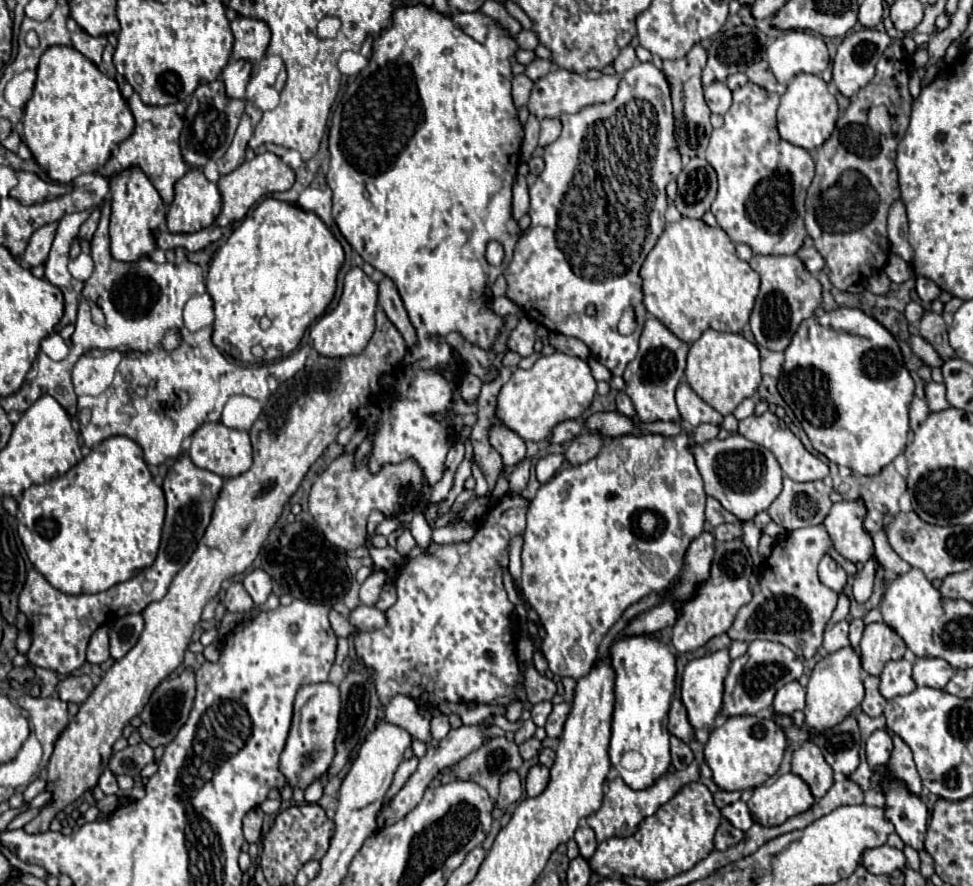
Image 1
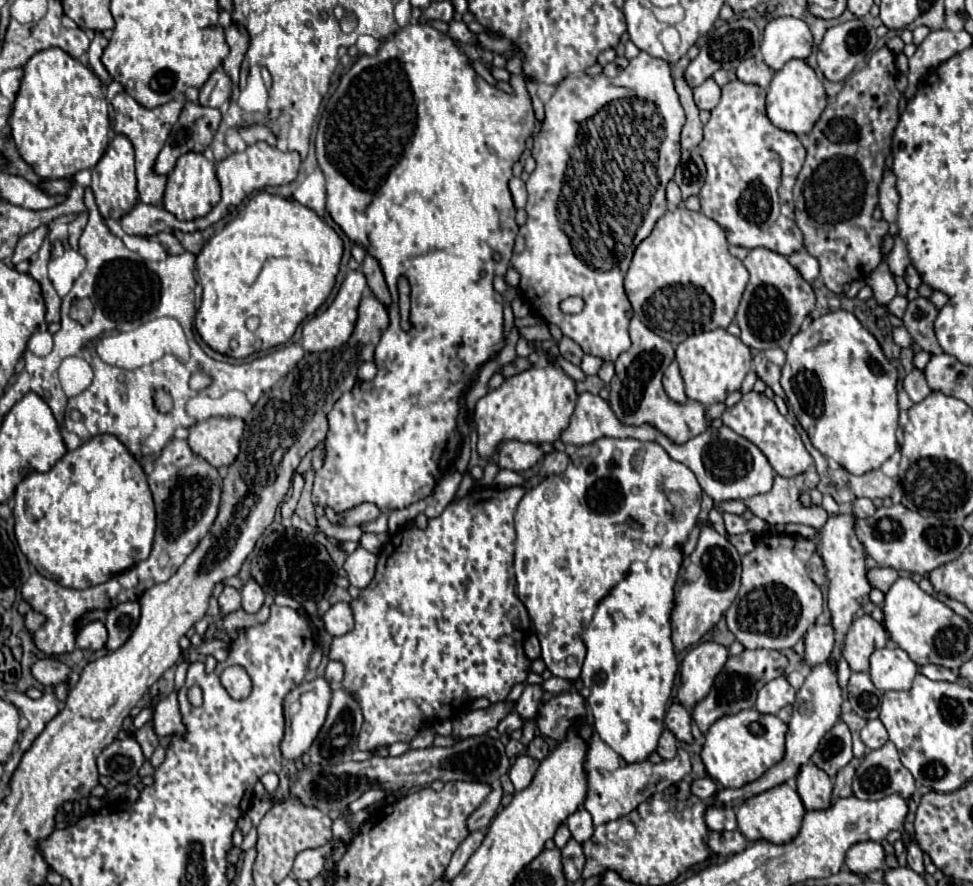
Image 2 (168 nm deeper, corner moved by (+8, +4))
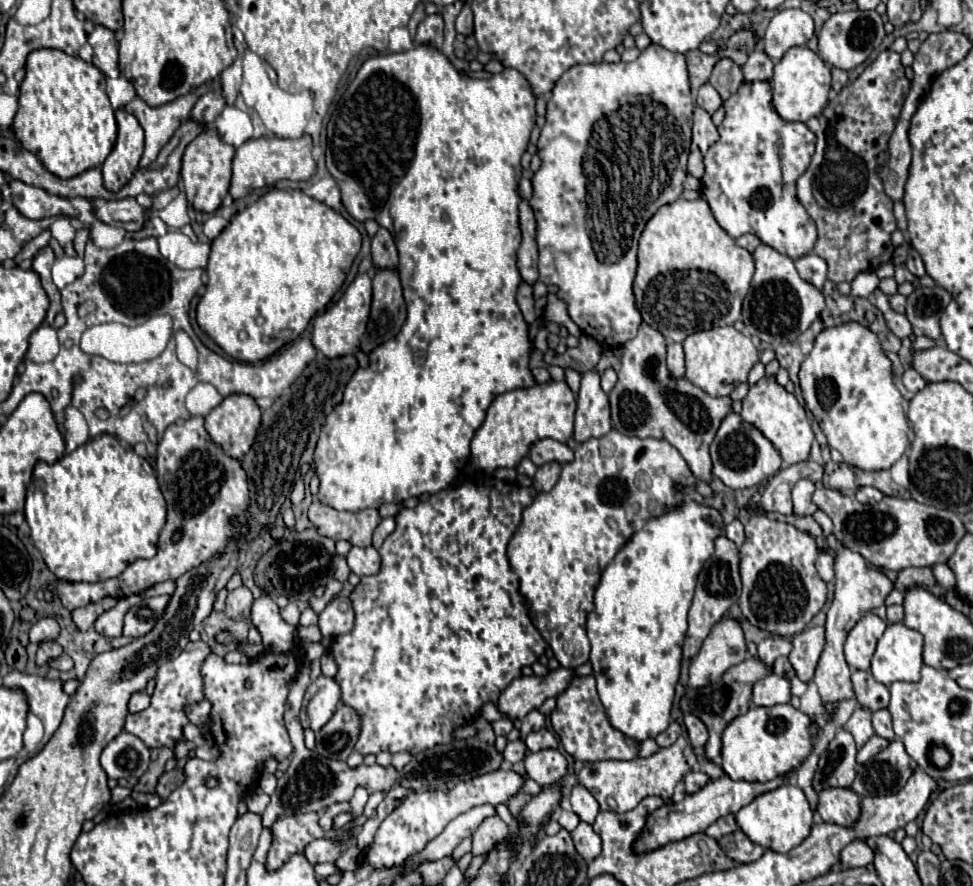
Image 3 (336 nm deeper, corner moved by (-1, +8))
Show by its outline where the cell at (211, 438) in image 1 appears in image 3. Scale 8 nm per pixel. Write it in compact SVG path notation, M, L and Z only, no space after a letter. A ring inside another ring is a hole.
M232 394L232 398L224 398L206 416L206 430L228 456L240 460L256 440L260 416L262 412L254 398L248 398L248 394Z

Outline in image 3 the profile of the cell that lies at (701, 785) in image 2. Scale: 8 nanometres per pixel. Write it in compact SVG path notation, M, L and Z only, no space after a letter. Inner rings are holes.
M688 772L686 776L684 776L684 792L686 794L692 794L692 792L696 792L696 790L700 790L706 782L708 782L710 778L704 774L704 772Z

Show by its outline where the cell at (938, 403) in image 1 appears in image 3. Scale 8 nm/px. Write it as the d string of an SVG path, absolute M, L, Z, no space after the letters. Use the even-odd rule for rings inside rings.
M908 368L908 370L904 372L904 376L902 376L902 384L906 386L906 390L918 392L918 390L922 390L922 388L926 386L926 380L924 380L914 368Z

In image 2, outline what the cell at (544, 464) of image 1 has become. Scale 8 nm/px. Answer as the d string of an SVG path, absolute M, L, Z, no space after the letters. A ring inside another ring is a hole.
M501 470L495 478L495 484L497 486L503 486L503 488L509 488L509 486L523 486L523 476L513 472L513 470Z

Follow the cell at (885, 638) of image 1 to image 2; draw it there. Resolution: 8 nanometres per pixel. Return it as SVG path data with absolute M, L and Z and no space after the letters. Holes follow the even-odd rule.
M863 614L853 620L843 646L843 656L849 662L853 672L869 670L869 656L873 650L887 646L885 628L875 622L869 614Z

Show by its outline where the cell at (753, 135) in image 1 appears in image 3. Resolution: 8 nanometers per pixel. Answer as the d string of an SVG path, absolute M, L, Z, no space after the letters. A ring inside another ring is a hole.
M744 82L744 84L740 86L740 90L738 90L736 94L732 94L732 96L724 102L724 106L726 106L726 118L724 118L724 122L718 126L720 140L718 140L718 142L708 150L708 154L704 156L704 166L706 166L706 170L704 170L704 178L702 178L702 190L704 190L706 202L710 204L710 208L712 208L712 212L714 212L716 222L718 222L732 238L738 238L738 236L742 236L742 234L756 234L764 244L772 246L774 250L786 254L786 256L792 258L792 260L808 254L808 252L814 248L814 244L816 244L816 224L812 222L812 218L808 216L808 212L804 210L804 206L802 206L802 204L798 202L798 198L796 198L796 178L808 168L810 158L812 158L812 154L814 154L814 146L816 146L816 136L814 136L814 132L810 132L810 128L808 128L804 122L788 122L788 120L782 120L782 118L776 114L774 106L772 106L772 88L770 88L768 82Z

